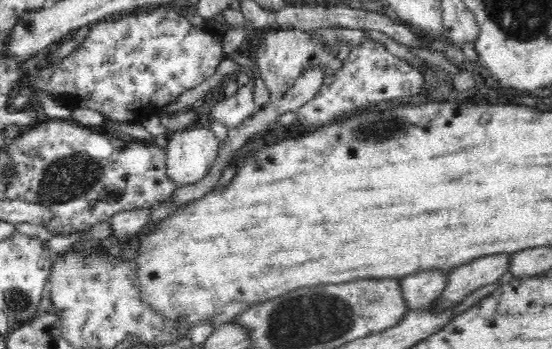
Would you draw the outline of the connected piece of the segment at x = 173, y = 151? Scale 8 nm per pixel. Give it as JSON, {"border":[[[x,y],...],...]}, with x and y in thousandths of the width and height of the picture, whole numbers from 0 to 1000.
{"border":[[[371,347],[317,375],[290,407],[301,433],[301,496],[324,533],[368,513],[393,456],[400,415]]]}

